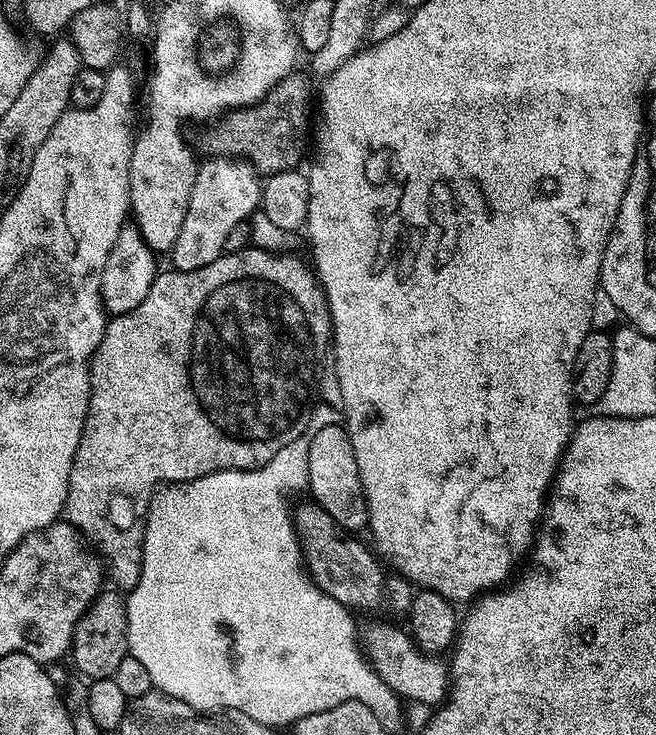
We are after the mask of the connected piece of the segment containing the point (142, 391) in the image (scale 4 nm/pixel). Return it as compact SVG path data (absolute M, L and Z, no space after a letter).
M247 246L237 252L225 251L216 261L198 270L161 271L150 286L146 298L142 298L142 302L138 302L134 310L121 316L113 316L105 323L102 342L92 355L92 393L82 438L78 442L78 450L74 454L70 470L63 515L67 523L73 524L81 536L97 544L95 547L106 565L107 575L111 583L113 580L117 584L113 584L117 589L130 590L140 577L140 559L144 545L142 521L148 511L148 501L157 486L183 484L185 480L196 480L199 476L224 472L228 468L263 468L272 461L274 454L278 454L278 450L282 450L282 446L294 442L294 438L308 432L310 414L318 396L317 383L325 363L324 355L327 357L330 352L332 316L328 313L328 300L324 297L324 289L320 287L315 271L307 263L304 265L298 257L286 255L279 251Z

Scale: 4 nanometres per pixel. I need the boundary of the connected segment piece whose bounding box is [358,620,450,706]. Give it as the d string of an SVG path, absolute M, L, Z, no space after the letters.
M376 620L370 621L365 628L363 625L358 639L364 655L376 673L405 701L417 700L420 704L431 706L443 704L450 692L449 665L445 661L443 664L439 655L423 652L411 635L401 628L395 628L392 624L379 624Z

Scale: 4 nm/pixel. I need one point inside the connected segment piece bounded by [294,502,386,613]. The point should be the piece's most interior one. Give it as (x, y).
(340, 564)

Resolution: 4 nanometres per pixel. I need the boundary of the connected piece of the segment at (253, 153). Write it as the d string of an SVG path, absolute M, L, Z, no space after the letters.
M296 75L283 76L257 104L237 108L215 121L204 136L207 155L243 158L265 177L295 169L304 156L304 147L309 147L308 115L314 112L313 89L308 89L306 77Z

